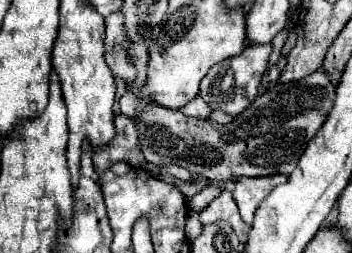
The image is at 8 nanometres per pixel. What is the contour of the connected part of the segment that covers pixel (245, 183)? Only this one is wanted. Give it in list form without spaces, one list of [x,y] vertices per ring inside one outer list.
[[[269,175],[269,177],[245,177],[235,183],[233,197],[239,205],[239,213],[245,223],[253,223],[253,213],[259,207],[259,203],[269,195],[279,183],[285,183],[287,175]]]

